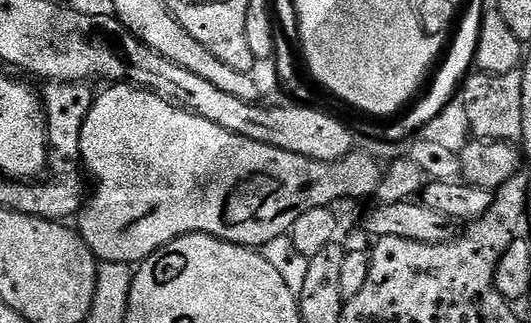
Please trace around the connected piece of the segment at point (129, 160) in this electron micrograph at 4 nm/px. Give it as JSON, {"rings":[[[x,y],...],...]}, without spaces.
{"rings":[[[111,84],[106,89],[107,91],[100,98],[98,95],[92,101],[89,116],[85,116],[85,124],[81,128],[81,162],[90,181],[91,178],[95,181],[95,195],[92,198],[90,195],[89,201],[84,205],[77,218],[79,234],[100,263],[138,264],[165,244],[186,234],[208,234],[223,242],[232,242],[238,246],[262,248],[267,242],[282,238],[291,231],[297,216],[301,216],[301,212],[309,212],[313,208],[325,208],[326,206],[334,207],[335,202],[341,201],[342,198],[371,198],[378,192],[381,183],[379,162],[367,154],[355,152],[348,157],[340,158],[338,162],[322,162],[316,158],[306,158],[300,154],[285,152],[281,148],[273,148],[269,144],[261,144],[257,140],[249,140],[245,136],[237,136],[233,132],[225,132],[225,128],[191,113],[190,110],[183,109],[182,106],[176,106],[174,102],[168,102],[160,94],[154,94],[153,91],[142,89],[134,84]]]}

